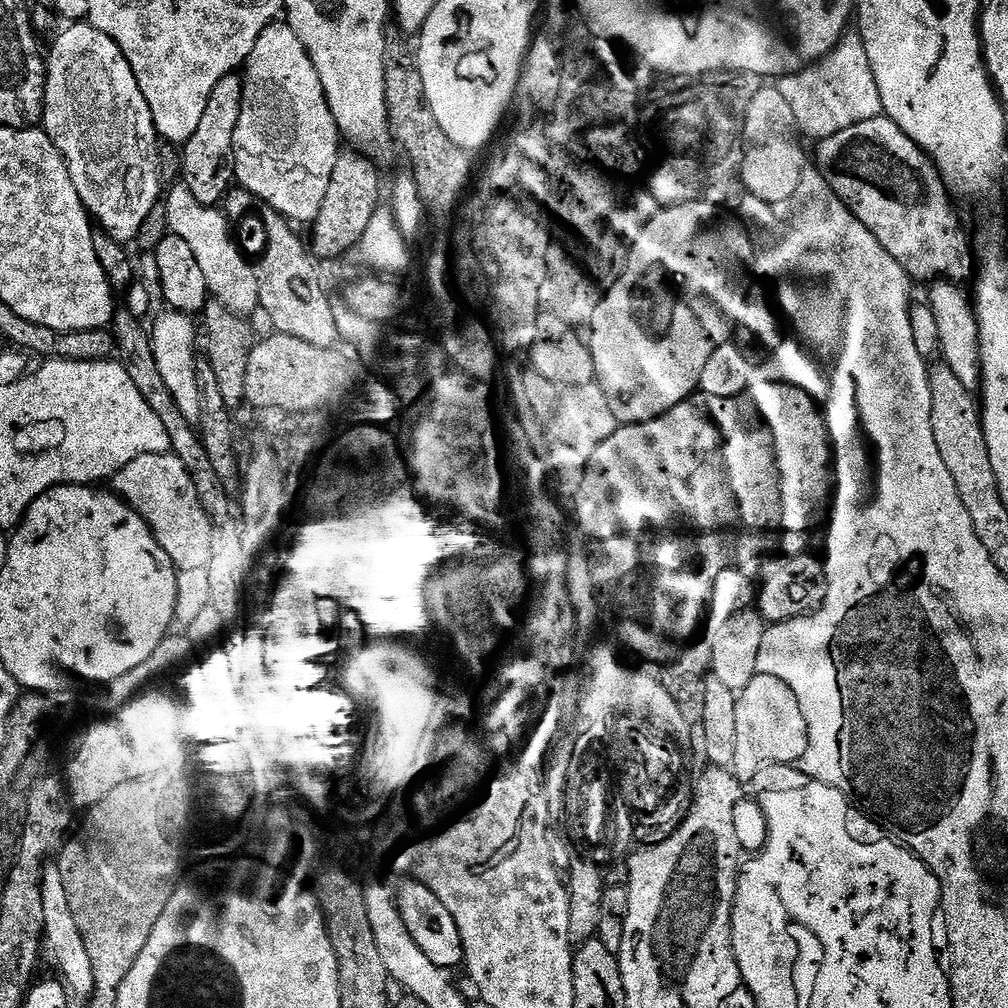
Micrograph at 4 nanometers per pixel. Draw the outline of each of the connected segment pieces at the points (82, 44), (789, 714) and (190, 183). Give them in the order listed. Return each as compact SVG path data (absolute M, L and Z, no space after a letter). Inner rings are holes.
M72 22L67 27L53 42L52 53L46 56L42 128L62 154L70 182L74 182L74 190L78 190L78 198L89 217L110 238L129 242L143 230L148 215L155 208L157 211L162 200L160 172L156 169L158 137L154 118L150 106L146 106L138 80L134 78L134 70L130 70L115 42L87 22Z
M757 674L744 691L736 697L738 718L738 754L734 754L732 768L737 780L747 782L771 764L795 765L808 749L808 727L798 706L798 698L786 682L773 676Z
M233 74L222 78L214 90L210 90L210 98L206 102L206 111L198 122L198 130L190 134L190 138L182 146L184 152L180 156L180 172L184 175L183 187L203 204L216 206L228 194L234 180L232 147L234 146L234 130L238 126L238 114L242 100L241 77Z

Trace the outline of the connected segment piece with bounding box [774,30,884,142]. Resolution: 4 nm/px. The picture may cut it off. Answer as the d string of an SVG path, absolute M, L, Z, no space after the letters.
M856 30L845 32L844 39L830 55L793 76L779 77L774 86L782 98L786 98L796 119L796 127L805 137L813 136L816 142L825 140L830 134L838 134L838 130L846 130L846 126L881 115L884 110L870 58L866 58L866 46Z

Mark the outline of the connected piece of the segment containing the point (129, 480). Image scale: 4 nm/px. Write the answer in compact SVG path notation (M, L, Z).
M171 451L142 454L134 458L134 462L126 462L126 466L111 477L110 488L121 500L135 508L136 513L147 522L148 529L154 534L158 546L162 546L162 550L166 552L176 569L184 571L207 565L212 545L210 520L202 510L202 502L198 502L198 492L194 490L194 484L182 458L178 458Z

